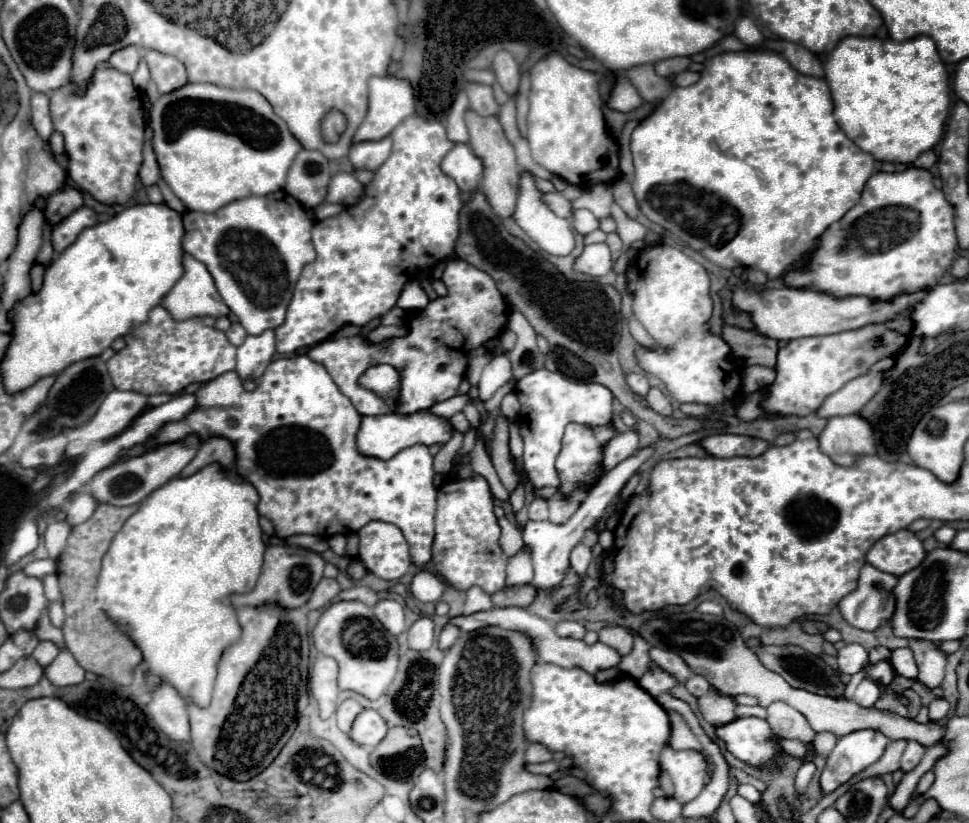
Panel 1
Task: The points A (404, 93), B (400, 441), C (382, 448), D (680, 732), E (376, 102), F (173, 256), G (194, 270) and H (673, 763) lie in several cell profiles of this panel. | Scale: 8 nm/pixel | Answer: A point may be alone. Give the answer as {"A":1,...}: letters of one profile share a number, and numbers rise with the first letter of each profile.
{"A":1,"B":2,"C":2,"D":3,"E":1,"F":4,"G":5,"H":6}

